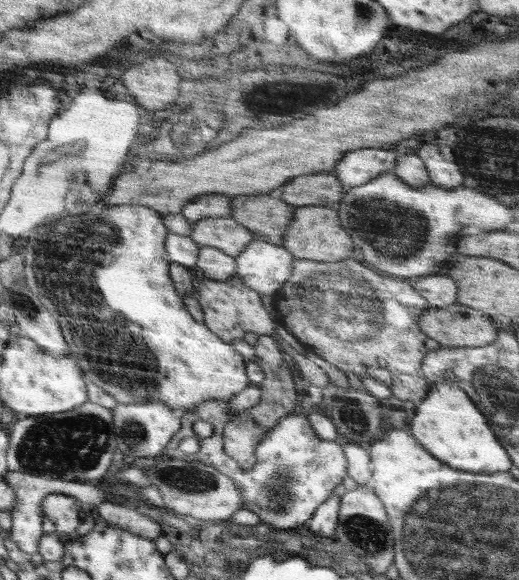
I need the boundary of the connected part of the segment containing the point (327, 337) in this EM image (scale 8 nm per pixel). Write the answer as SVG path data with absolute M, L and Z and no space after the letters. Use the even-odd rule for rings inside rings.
M295 258L292 275L273 295L277 323L288 327L306 352L316 353L346 375L371 376L382 384L391 385L395 376L423 377L421 364L424 357L442 346L420 330L418 317L431 307L407 279L377 275L353 258L342 261L314 261Z

